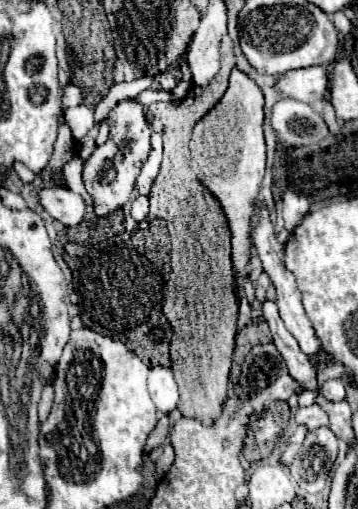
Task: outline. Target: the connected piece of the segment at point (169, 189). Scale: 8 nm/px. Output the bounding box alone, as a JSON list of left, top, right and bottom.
[148,38,239,426]

